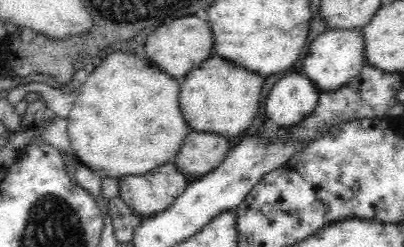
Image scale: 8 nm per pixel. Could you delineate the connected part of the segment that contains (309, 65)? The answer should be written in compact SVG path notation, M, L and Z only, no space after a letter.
M326 28L323 33L312 40L308 49L308 55L303 61L303 74L307 76L315 88L323 93L337 91L341 85L353 80L361 73L366 64L364 52L364 37L362 28L331 29Z

